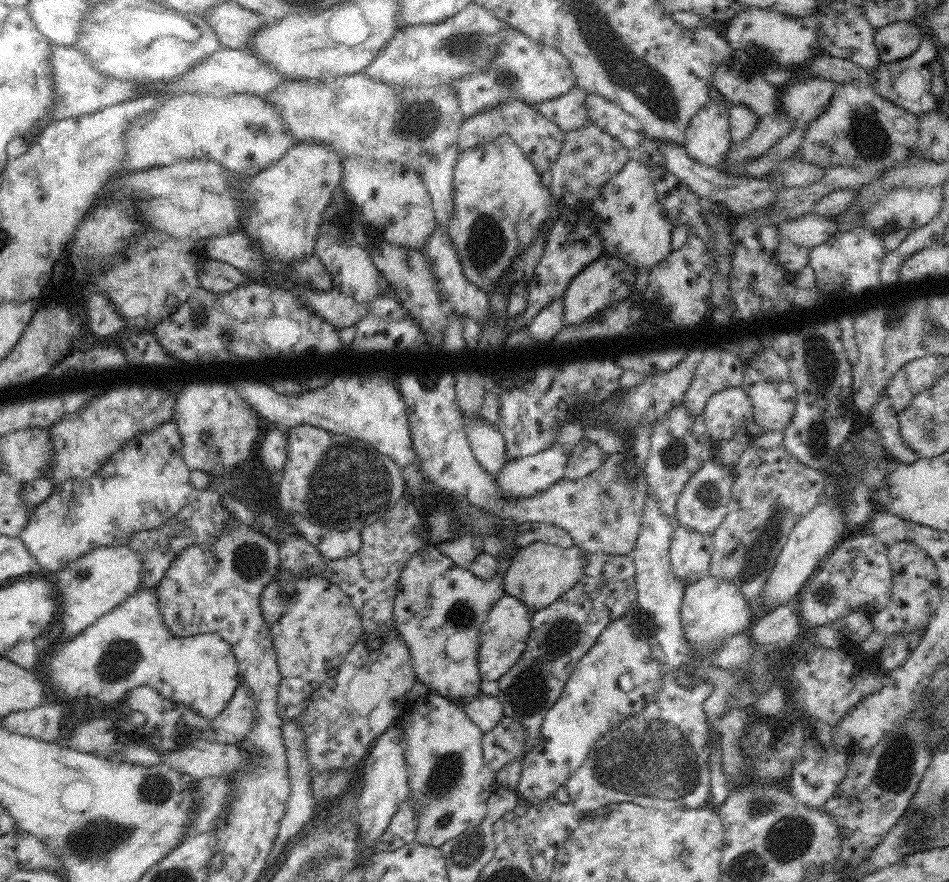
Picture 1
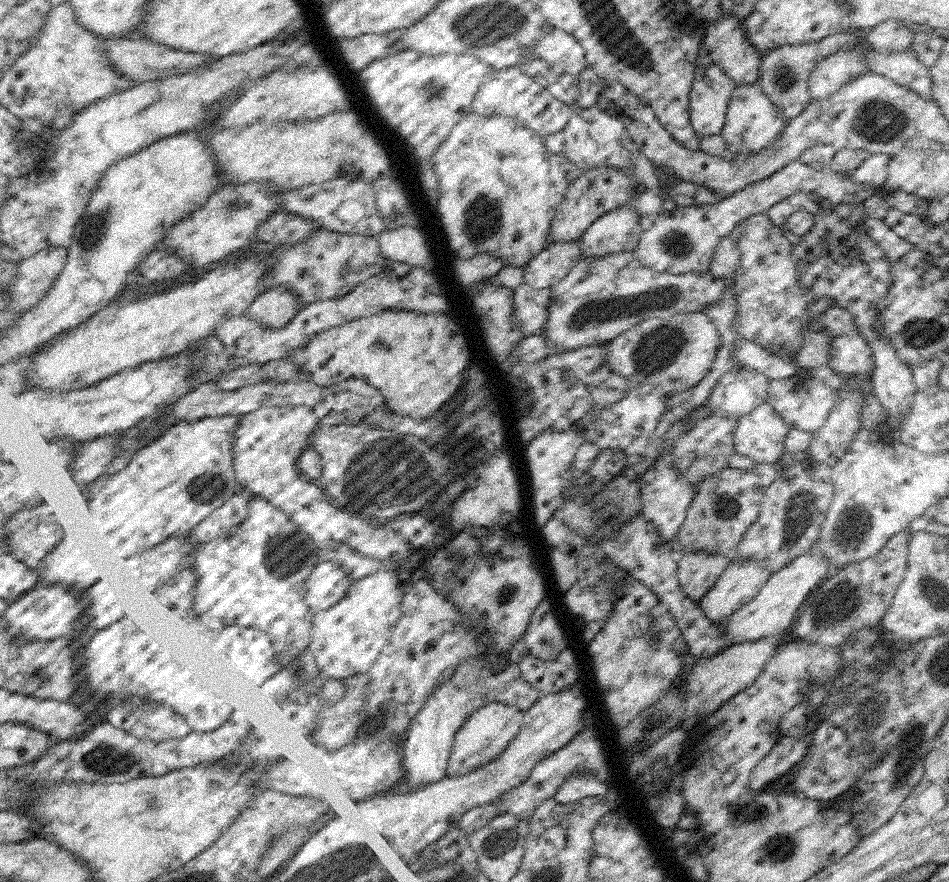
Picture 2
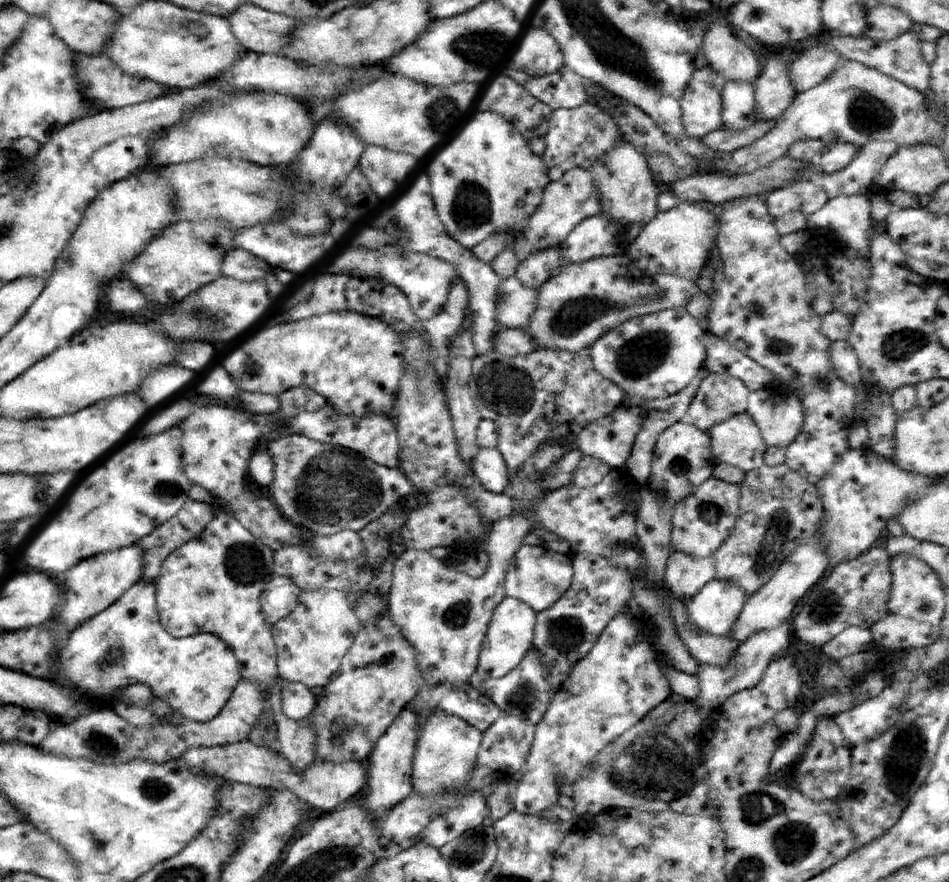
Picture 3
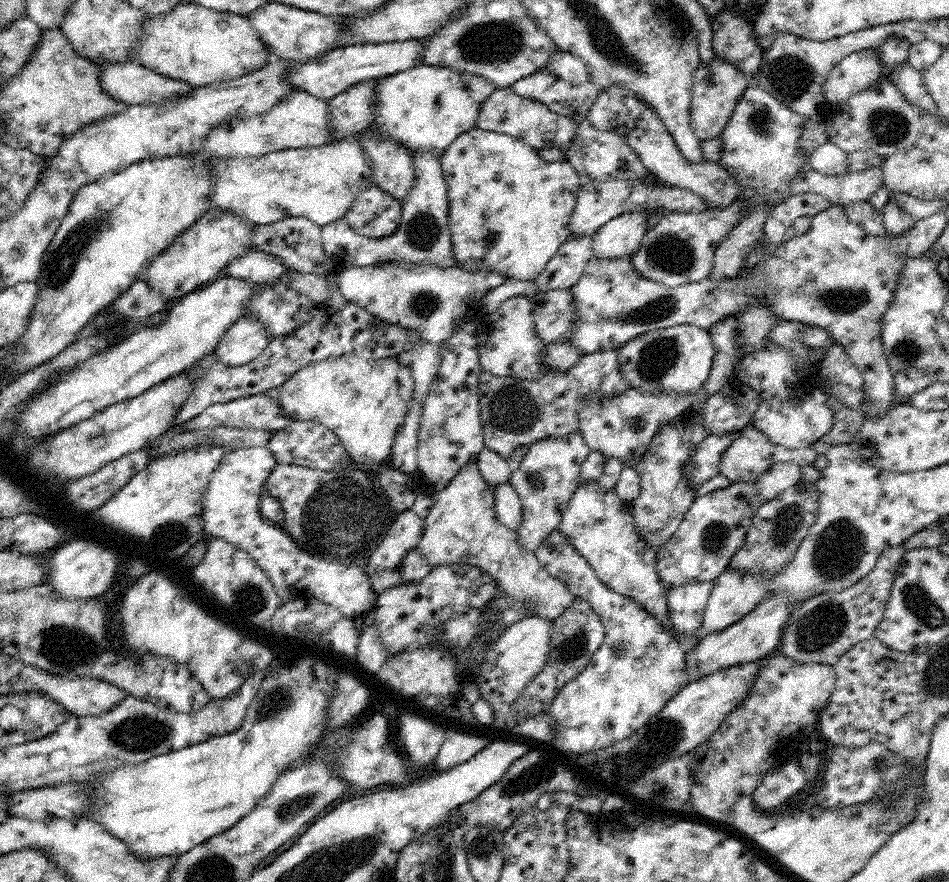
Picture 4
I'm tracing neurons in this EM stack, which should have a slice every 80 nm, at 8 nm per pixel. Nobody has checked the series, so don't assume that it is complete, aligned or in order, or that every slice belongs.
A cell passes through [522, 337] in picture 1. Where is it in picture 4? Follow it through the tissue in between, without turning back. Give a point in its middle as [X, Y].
[555, 314]

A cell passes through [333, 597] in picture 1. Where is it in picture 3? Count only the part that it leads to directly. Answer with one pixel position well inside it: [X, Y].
[311, 645]

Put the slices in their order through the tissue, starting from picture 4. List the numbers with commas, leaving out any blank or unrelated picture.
4, 2, 3, 1

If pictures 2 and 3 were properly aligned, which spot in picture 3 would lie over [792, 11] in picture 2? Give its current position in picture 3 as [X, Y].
[787, 3]

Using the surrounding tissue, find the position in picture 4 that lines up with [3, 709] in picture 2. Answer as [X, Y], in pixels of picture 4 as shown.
[22, 683]

